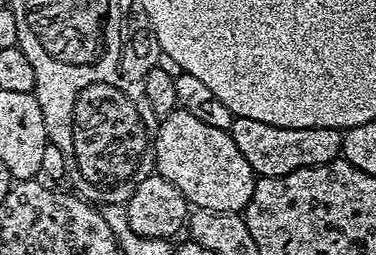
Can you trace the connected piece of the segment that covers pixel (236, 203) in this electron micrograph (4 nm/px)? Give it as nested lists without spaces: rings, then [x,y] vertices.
[[[179,107],[157,123],[154,168],[162,178],[174,182],[174,186],[182,190],[193,209],[205,208],[215,212],[243,213],[258,179],[250,162],[242,158],[242,150],[234,146],[231,131],[223,132],[218,126],[209,126]]]

